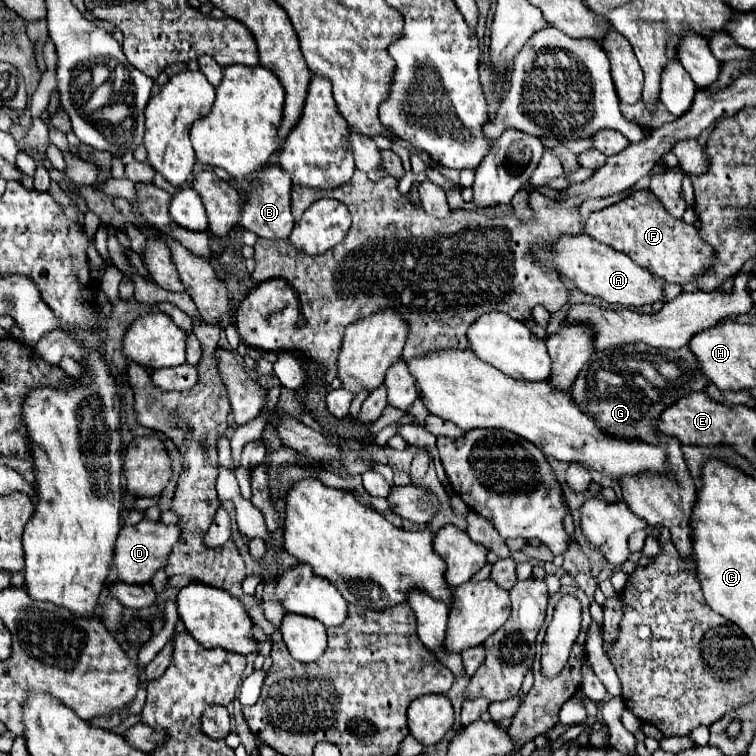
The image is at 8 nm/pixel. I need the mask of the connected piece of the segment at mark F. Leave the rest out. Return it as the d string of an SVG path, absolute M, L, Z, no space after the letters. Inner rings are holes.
M635 190L621 202L589 214L583 232L593 240L627 254L637 266L649 270L665 282L687 284L693 276L703 272L703 268L709 268L713 258L711 246L699 238L695 226L669 216L651 190Z

